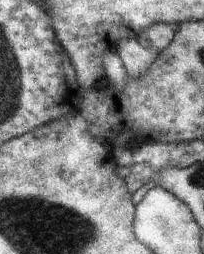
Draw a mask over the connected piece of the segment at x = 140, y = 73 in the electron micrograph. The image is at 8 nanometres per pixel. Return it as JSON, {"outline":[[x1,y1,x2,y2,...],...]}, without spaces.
{"outline":[[122,39,118,42,117,53,126,69,127,75,132,79,140,79,150,70,157,55,154,47,142,47,138,39]]}

